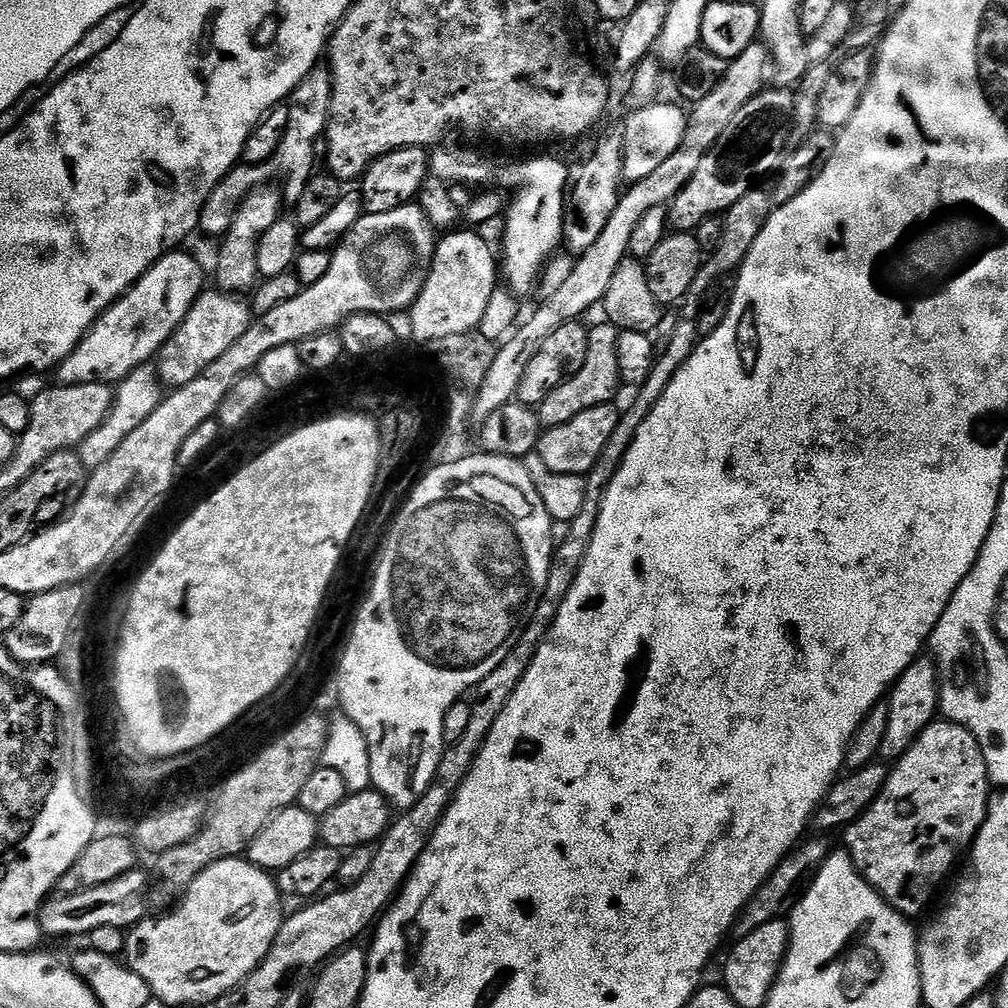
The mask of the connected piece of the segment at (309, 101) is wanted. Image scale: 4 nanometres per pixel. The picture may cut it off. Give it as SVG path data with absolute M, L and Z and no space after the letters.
M319 64L312 69L305 80L300 83L290 97L288 108L288 125L284 128L284 137L280 140L280 149L268 160L272 172L288 172L288 181L282 187L282 196L289 205L295 206L302 198L308 181L314 175L312 167L316 164L316 139L325 135L328 126L328 111L332 97L331 69Z

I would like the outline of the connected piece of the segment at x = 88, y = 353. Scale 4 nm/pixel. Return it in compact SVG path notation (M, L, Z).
M169 250L152 265L149 272L133 287L129 288L120 299L100 316L86 333L84 340L59 366L59 383L66 384L94 384L97 381L109 386L115 385L135 372L137 368L145 367L148 360L155 361L159 357L168 340L175 335L182 326L190 310L196 305L196 299L205 291L204 268L188 252L184 250Z

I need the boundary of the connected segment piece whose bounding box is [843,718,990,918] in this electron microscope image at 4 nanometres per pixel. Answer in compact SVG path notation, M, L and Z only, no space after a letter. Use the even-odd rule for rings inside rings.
M943 718L923 728L920 737L897 760L900 761L887 773L878 798L858 819L847 825L843 847L850 853L857 872L865 876L896 911L916 918L931 902L936 887L955 866L956 859L960 855L961 859L971 849L988 812L990 781L978 741L961 724Z

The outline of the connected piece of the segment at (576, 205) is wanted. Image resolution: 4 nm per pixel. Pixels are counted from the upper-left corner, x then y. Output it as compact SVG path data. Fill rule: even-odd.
M619 133L608 134L597 142L592 154L577 174L575 171L570 190L570 209L565 215L563 234L563 245L574 253L574 256L579 256L590 246L594 246L617 206L622 190L622 153L623 137Z

